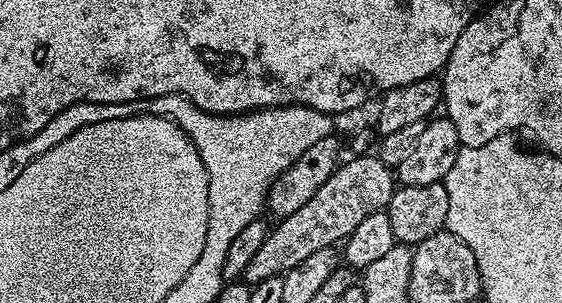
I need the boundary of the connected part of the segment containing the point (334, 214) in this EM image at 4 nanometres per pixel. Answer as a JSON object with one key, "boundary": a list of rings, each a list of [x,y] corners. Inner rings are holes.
{"boundary":[[[372,153],[350,157],[350,162],[342,161],[332,176],[325,181],[323,188],[299,208],[299,212],[291,212],[291,216],[280,219],[270,229],[263,240],[259,252],[251,256],[251,264],[247,264],[243,278],[246,283],[256,284],[268,278],[279,278],[286,274],[295,264],[303,264],[307,256],[319,252],[319,248],[336,247],[355,232],[363,220],[371,212],[379,212],[388,207],[395,189],[395,174],[380,156]]]}

